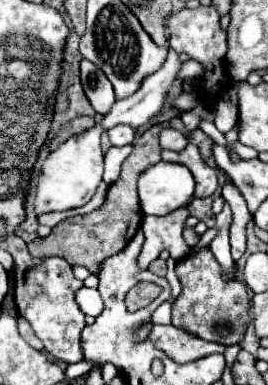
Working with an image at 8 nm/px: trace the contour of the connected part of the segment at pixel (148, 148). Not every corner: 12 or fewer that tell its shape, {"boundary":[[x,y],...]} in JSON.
{"boundary":[[180,117],[134,140],[100,210],[36,238],[36,258],[60,256],[98,272],[142,224],[138,176],[160,162],[160,132],[184,134]]}

